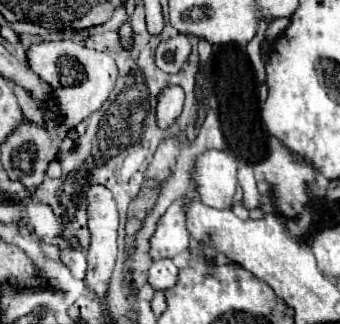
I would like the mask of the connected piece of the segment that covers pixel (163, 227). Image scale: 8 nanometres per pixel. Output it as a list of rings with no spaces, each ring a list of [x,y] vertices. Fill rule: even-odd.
[[[195,192],[179,198],[159,218],[155,234],[149,238],[149,256],[153,260],[175,258],[179,252],[189,250],[191,240],[187,236],[187,226],[185,226],[185,216],[183,216],[183,204],[187,204],[187,200],[193,200],[193,198],[195,198]]]

